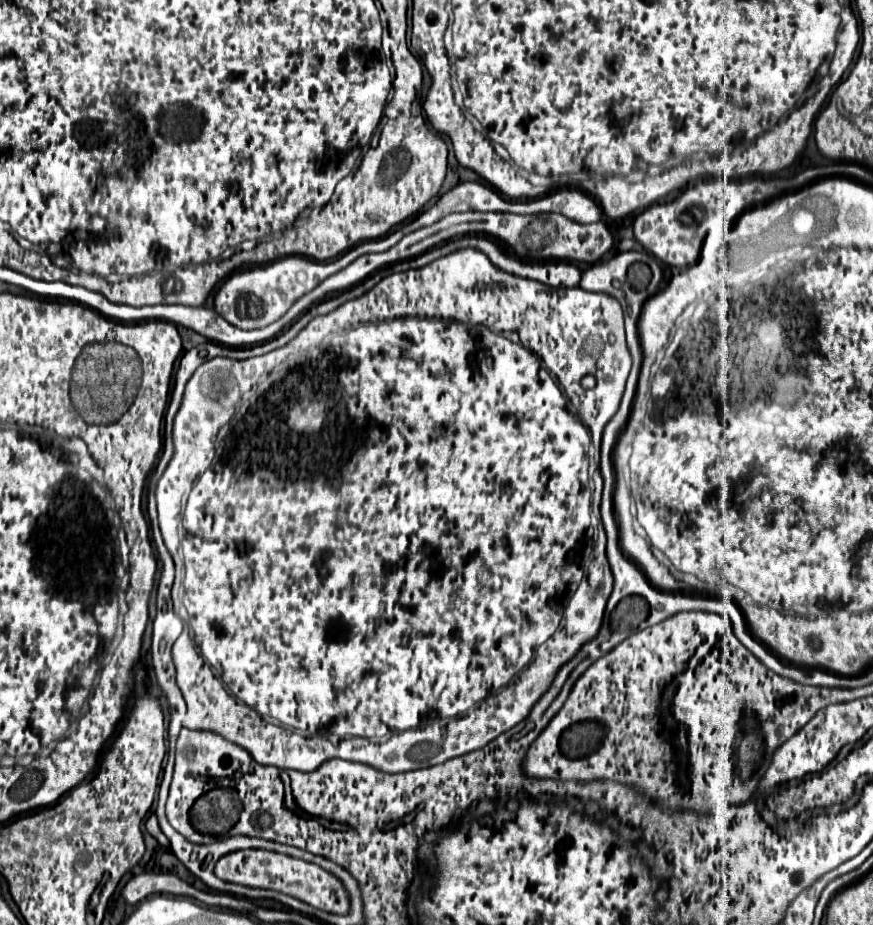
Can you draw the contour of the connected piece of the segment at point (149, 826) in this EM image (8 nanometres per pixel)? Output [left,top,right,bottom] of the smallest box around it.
[145,814,169,846]

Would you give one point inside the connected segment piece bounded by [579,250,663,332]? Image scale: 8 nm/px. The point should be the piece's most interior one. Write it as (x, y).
(608, 277)

